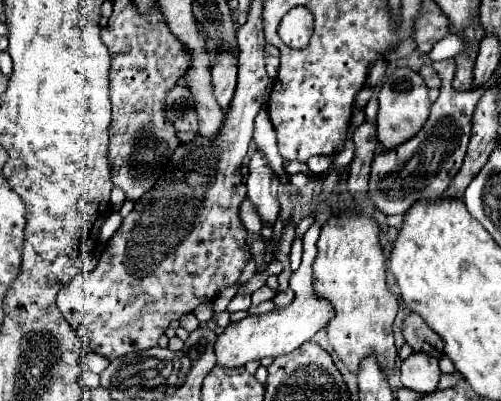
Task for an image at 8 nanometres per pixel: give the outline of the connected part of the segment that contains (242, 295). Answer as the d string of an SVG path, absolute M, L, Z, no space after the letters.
M239 288L239 292L235 294L235 298L229 302L227 310L229 310L229 312L237 312L237 310L249 310L249 306L251 306L251 294L249 294L247 290Z

